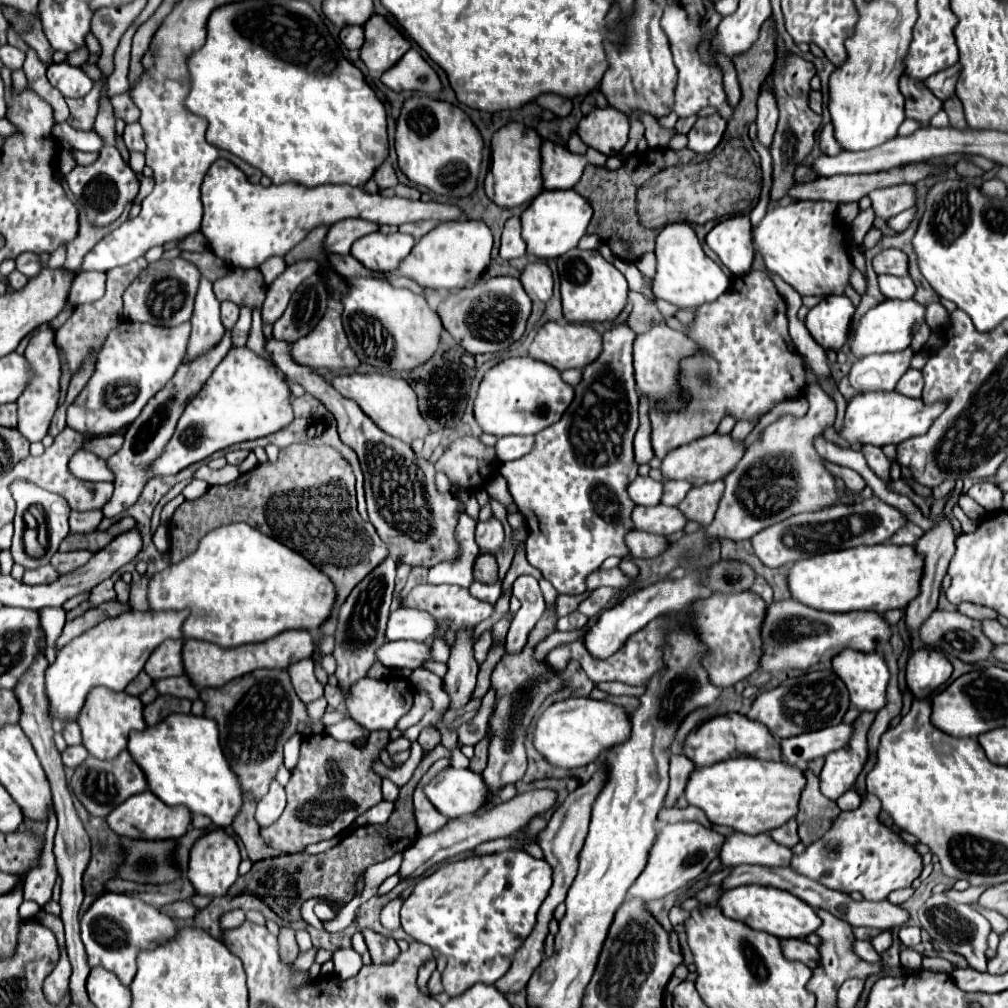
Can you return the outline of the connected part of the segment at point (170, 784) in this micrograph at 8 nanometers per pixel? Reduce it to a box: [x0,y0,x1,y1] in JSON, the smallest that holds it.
[128,715,240,827]

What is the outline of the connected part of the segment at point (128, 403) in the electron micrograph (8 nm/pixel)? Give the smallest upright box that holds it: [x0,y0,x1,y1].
[66,321,190,435]

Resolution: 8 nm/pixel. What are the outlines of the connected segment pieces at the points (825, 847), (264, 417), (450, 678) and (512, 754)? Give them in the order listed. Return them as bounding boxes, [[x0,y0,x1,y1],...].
[[790,795,922,901],[150,347,290,477],[444,629,478,711],[476,579,562,813]]

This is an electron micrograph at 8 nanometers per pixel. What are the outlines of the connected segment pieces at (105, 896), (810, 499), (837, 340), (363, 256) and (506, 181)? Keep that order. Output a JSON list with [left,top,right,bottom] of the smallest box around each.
[[80,893,176,985],[706,385,838,541],[806,295,854,349],[352,231,416,271],[486,123,544,207]]

